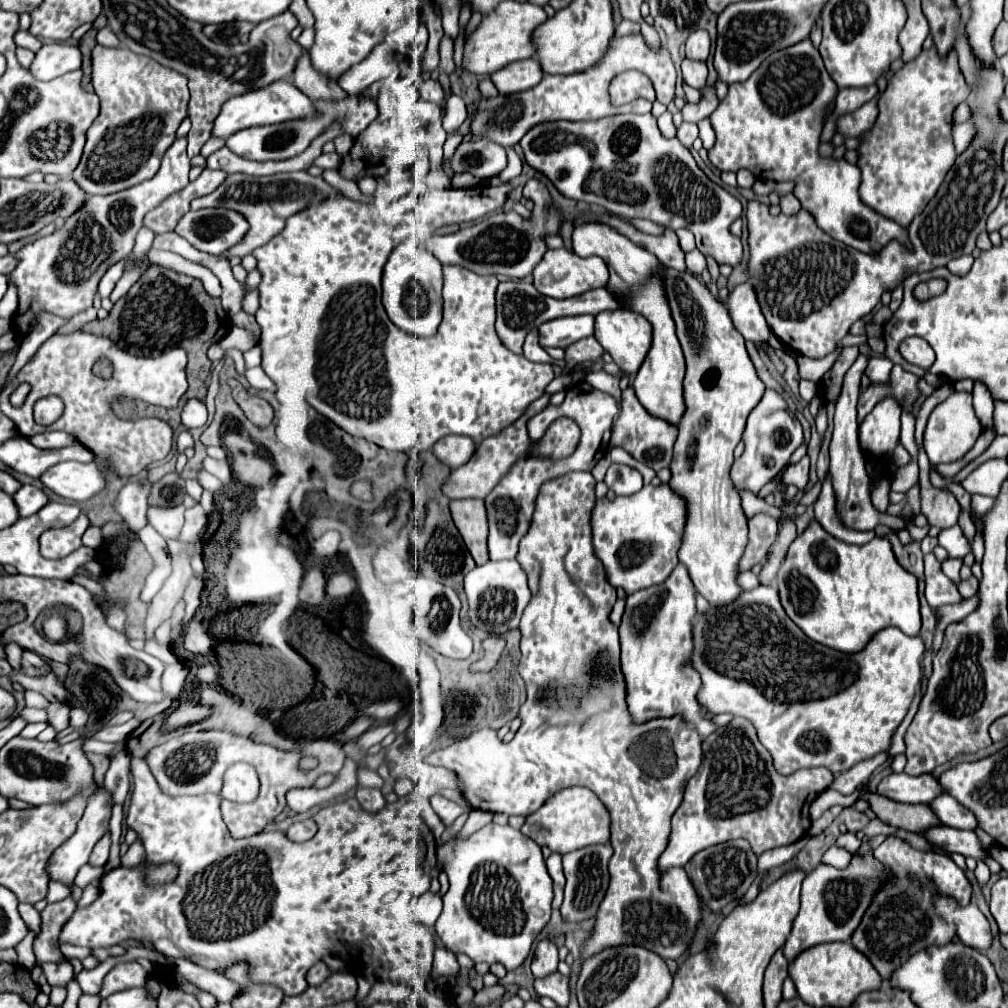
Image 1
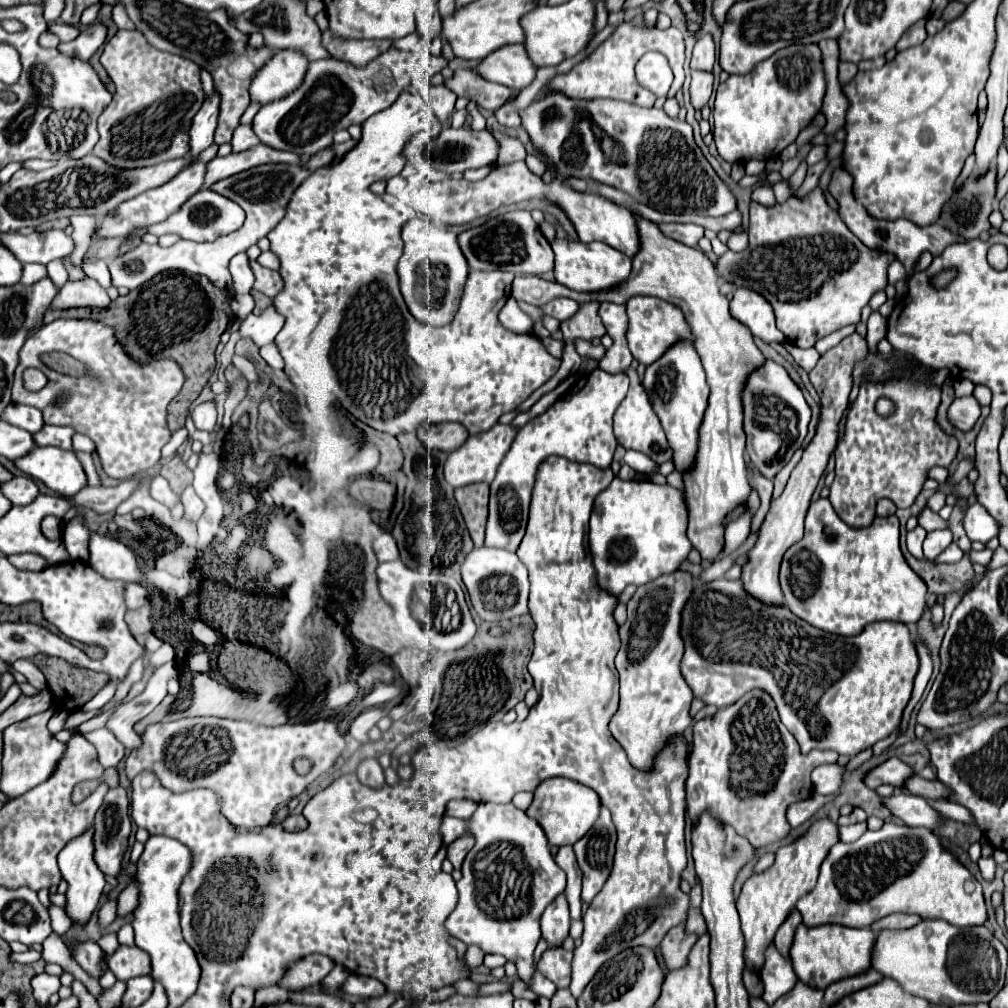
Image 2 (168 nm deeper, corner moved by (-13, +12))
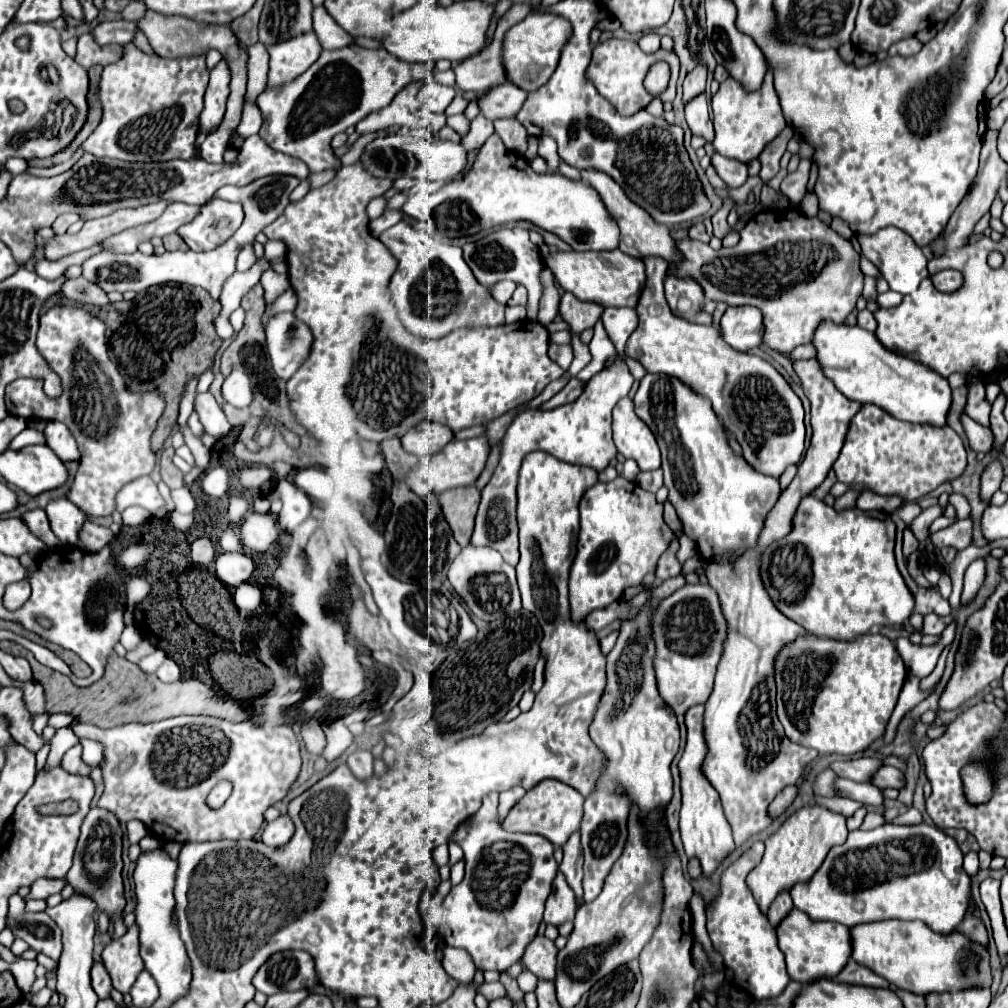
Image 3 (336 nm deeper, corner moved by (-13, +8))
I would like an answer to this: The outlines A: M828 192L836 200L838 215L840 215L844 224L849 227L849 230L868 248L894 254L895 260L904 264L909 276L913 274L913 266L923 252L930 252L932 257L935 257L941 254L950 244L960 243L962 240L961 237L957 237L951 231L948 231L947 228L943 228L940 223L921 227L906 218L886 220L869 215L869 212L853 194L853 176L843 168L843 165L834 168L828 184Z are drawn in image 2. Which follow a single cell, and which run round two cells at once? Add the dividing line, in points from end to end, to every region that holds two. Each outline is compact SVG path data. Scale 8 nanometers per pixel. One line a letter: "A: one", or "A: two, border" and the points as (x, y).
A: one

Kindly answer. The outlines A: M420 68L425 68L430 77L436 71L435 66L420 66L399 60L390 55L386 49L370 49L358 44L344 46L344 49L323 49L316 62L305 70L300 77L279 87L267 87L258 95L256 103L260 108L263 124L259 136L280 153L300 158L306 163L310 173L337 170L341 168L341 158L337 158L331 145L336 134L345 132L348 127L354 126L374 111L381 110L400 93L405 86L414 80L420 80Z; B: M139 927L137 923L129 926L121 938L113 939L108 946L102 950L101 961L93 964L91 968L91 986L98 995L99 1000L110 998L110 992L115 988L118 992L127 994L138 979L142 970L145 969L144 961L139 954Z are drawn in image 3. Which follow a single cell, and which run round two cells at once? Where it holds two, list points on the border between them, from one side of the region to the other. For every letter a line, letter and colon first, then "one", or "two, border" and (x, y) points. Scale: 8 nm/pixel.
A: one
B: two, border (101, 960), (108, 974), (113, 987)

